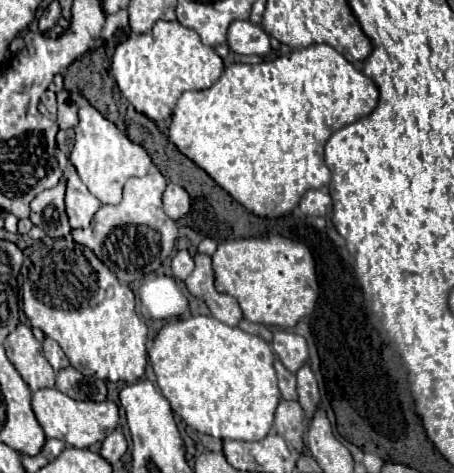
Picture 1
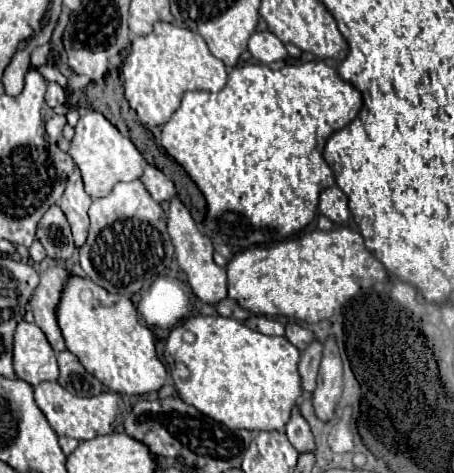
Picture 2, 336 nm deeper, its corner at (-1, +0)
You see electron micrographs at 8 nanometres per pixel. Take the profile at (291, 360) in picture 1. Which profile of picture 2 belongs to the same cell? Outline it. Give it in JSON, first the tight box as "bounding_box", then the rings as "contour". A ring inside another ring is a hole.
{"bounding_box":[245,316,285,336],"contour":[[[251,316],[249,320],[245,320],[245,324],[251,330],[259,330],[261,334],[267,334],[267,336],[283,336],[285,334],[285,326],[267,316]]]}

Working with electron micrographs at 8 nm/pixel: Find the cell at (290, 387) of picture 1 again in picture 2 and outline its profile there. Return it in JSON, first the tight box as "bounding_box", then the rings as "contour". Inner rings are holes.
{"bounding_box":[287,408,315,454],"contour":[[[293,408],[293,416],[287,424],[287,438],[289,442],[303,454],[303,452],[315,452],[315,442],[309,424],[299,414],[299,408]]]}

